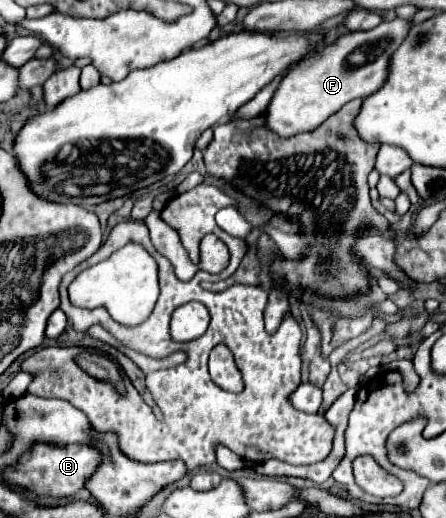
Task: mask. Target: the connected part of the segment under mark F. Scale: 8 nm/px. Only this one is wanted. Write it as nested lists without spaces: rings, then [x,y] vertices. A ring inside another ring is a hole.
[[[396,18],[392,22],[382,22],[368,32],[348,32],[340,36],[334,46],[330,46],[330,50],[326,50],[326,54],[314,62],[314,66],[306,66],[306,70],[292,70],[282,78],[276,92],[272,94],[270,104],[262,112],[266,126],[280,138],[312,132],[346,102],[374,94],[374,90],[378,90],[386,80],[390,54],[400,46],[408,28],[408,20]]]

